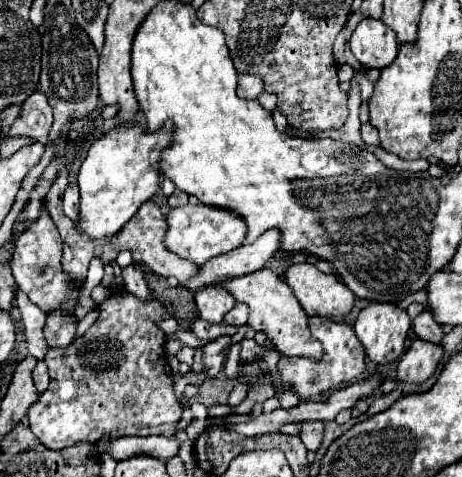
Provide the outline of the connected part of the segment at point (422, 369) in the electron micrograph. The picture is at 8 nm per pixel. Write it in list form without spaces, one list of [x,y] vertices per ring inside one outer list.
[[[416,339],[398,363],[398,381],[426,381],[434,373],[442,353],[440,343]]]

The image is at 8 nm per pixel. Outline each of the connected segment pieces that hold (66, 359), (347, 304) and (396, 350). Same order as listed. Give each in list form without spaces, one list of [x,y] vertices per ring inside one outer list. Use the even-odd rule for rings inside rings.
[[[126,289],[112,291],[110,297],[104,299],[96,309],[100,315],[84,335],[76,335],[68,347],[48,349],[44,363],[48,365],[50,385],[44,393],[40,393],[38,401],[30,405],[28,423],[32,433],[50,449],[64,449],[76,441],[96,443],[102,437],[118,435],[172,437],[178,427],[182,407],[172,389],[172,375],[166,373],[166,335],[158,327],[158,321],[172,317],[172,313],[156,297],[138,299]]]
[[[312,263],[286,267],[284,281],[294,291],[306,315],[340,317],[354,305],[354,293],[336,275],[326,275]]]
[[[370,301],[358,313],[358,319],[354,323],[356,337],[364,345],[368,359],[372,359],[378,365],[396,361],[404,353],[404,341],[406,341],[406,335],[408,335],[410,327],[412,327],[412,321],[410,321],[406,309],[398,307],[396,303],[378,303],[378,301]]]

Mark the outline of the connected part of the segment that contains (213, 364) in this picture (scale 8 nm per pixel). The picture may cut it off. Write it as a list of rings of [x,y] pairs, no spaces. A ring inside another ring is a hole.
[[[222,335],[204,347],[204,365],[206,365],[210,377],[216,377],[222,371],[226,351],[230,347],[230,339],[232,339],[230,335]]]

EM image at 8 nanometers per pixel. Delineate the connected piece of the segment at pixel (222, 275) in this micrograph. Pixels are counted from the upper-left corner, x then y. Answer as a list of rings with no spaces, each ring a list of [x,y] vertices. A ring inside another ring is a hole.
[[[268,229],[254,243],[244,243],[234,251],[210,259],[200,267],[196,279],[192,279],[192,283],[186,283],[186,287],[190,291],[198,291],[206,285],[218,283],[220,279],[232,279],[262,269],[280,249],[280,237],[282,235],[278,229]]]

